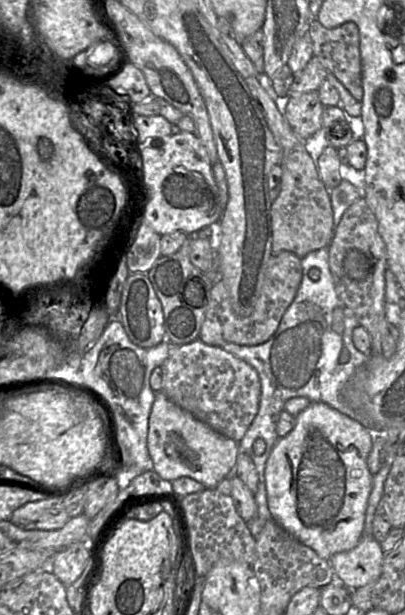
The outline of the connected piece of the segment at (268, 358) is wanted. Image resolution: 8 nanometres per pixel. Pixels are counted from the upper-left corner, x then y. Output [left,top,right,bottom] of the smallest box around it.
[221,246,372,537]

